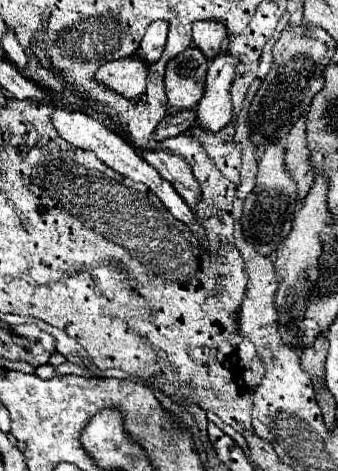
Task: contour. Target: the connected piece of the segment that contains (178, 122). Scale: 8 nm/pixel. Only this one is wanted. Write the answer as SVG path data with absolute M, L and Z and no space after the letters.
M174 110L168 116L164 116L164 120L156 126L154 136L158 142L162 142L166 138L184 134L192 126L194 120L196 120L196 114L192 110Z

